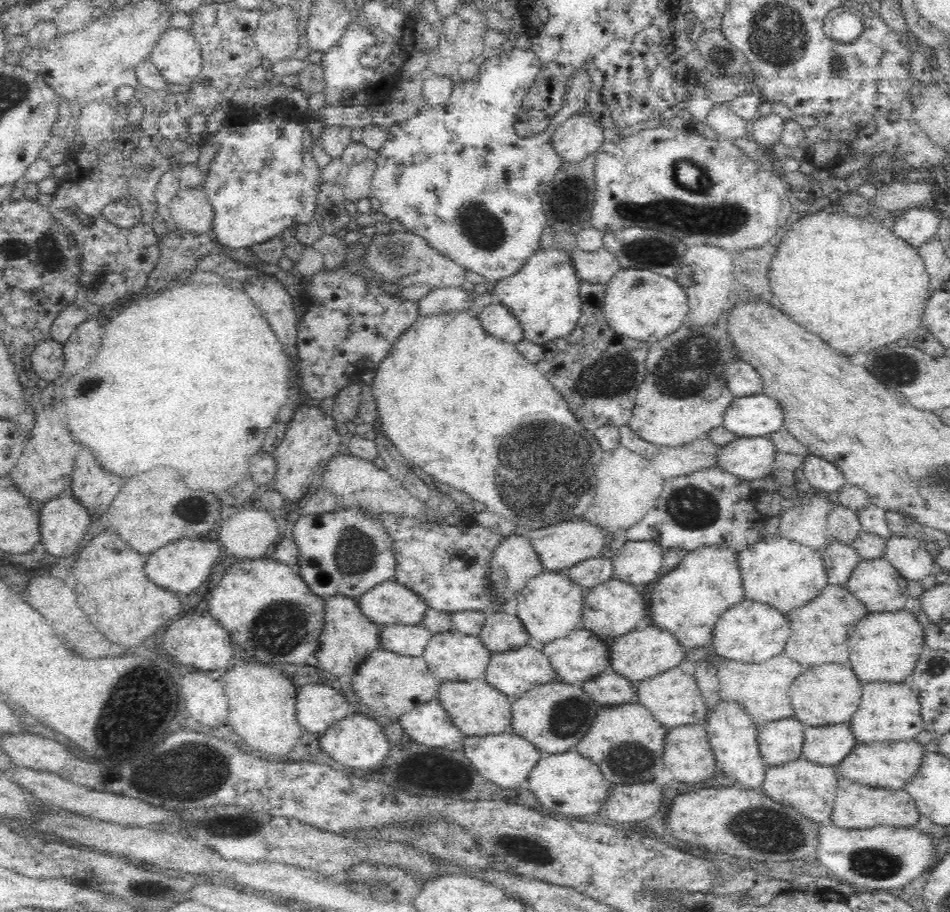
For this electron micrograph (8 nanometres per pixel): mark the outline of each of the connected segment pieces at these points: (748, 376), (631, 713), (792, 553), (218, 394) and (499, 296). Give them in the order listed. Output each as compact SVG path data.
M736 362L728 368L728 387L738 397L752 396L764 392L764 379L758 370L748 362Z
M633 701L608 705L597 712L594 724L577 744L580 754L596 760L610 786L632 785L665 778L664 740L668 729L663 727L642 703Z
M771 534L768 540L741 550L740 571L744 579L744 592L748 600L774 604L780 612L788 612L808 604L828 586L828 568L823 552Z
M201 275L175 283L171 287L164 288L158 294L160 296L150 298L150 300L142 300L138 304L132 304L130 308L128 308L128 304L122 303L113 311L108 312L104 318L105 332L102 336L102 346L96 352L94 360L80 372L65 379L57 386L58 393L68 408L72 438L90 446L92 452L96 452L100 464L104 464L104 468L108 468L110 472L116 472L118 476L142 474L142 472L148 472L156 466L172 466L180 472L192 472L192 474L184 474L186 484L190 488L210 490L210 492L220 490L222 496L228 495L245 482L250 482L252 456L256 456L263 448L268 428L276 423L276 420L280 420L285 409L291 406L294 399L294 394L291 391L292 386L290 386L292 381L290 380L290 372L292 371L290 366L292 364L290 364L290 359L288 359L284 345L280 343L276 331L270 327L270 323L262 315L262 311L256 307L254 301L245 294L237 279L235 282L230 282L226 279L211 279Z
M551 239L538 249L527 263L512 276L497 280L488 287L492 299L504 303L520 319L524 344L541 347L555 338L570 334L583 314L580 292L584 280L578 275L570 249Z

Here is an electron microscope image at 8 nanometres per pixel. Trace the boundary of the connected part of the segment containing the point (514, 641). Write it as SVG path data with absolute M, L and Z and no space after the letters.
M512 608L489 612L480 639L492 652L510 652L526 646L532 638Z

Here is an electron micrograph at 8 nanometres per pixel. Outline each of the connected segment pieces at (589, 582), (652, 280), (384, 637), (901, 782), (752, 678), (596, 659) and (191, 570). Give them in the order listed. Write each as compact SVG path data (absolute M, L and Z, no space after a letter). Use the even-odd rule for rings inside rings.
M608 553L602 554L601 557L583 560L580 564L566 569L565 572L574 583L582 585L582 587L589 590L593 586L612 579L614 565Z
M623 268L606 285L604 316L614 331L651 343L676 332L684 325L689 312L689 300L675 279L650 270Z
M388 624L381 626L380 646L404 656L423 656L432 631L420 624Z
M921 737L912 740L887 740L859 743L850 756L836 766L839 777L848 777L860 784L873 787L904 790L912 778L918 776L923 766L924 754L932 748L928 738Z
M778 654L760 664L744 664L740 660L726 660L718 666L718 679L720 679L720 696L724 700L736 700L746 707L754 723L763 725L780 718L794 716L794 706L790 700L790 686L794 680L808 670L800 662L792 660L790 656Z
M586 628L574 629L568 636L541 645L542 652L548 655L559 680L568 684L582 684L599 674L610 671L610 642L604 641Z
M206 538L178 539L148 556L148 574L152 576L152 580L156 580L156 584L160 582L160 586L172 588L175 593L188 598L192 596L194 590L198 590L206 582L206 578L212 574L214 564L222 562L224 556L220 554L222 554L222 548L212 540L206 540Z

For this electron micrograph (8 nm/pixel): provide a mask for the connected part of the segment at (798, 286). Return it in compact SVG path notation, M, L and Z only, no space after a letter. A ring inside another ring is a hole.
M831 207L826 212L810 211L779 236L782 244L769 266L772 292L780 300L780 310L804 330L818 334L826 344L844 354L870 352L878 346L898 342L922 325L930 291L930 273L918 249L896 235L887 217L862 218Z

